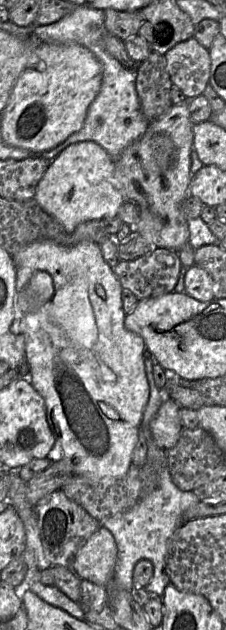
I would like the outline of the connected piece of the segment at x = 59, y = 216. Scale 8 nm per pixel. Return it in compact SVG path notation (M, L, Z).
M94 141L71 144L52 160L37 185L34 199L68 233L85 221L118 216L120 206L126 201L124 188L116 177L115 159Z

